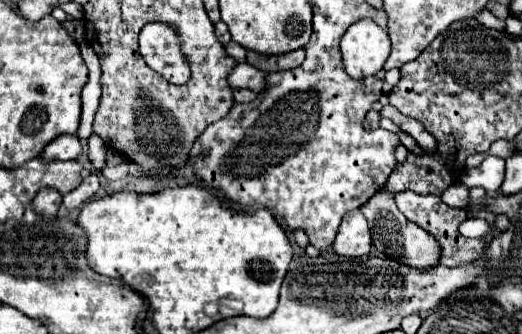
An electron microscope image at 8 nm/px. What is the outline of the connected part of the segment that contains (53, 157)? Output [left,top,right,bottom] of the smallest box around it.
[40,135,82,161]

